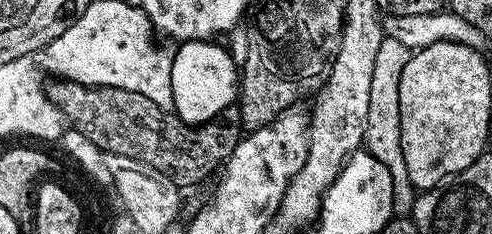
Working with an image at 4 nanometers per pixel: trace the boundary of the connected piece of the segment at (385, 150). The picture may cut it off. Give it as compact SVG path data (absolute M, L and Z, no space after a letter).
M384 38L378 49L378 57L374 57L374 77L370 77L370 109L366 109L366 125L364 126L363 146L378 157L386 169L390 169L390 177L394 181L394 201L392 206L395 214L407 216L412 209L414 188L404 173L404 158L400 141L400 114L398 113L398 81L402 77L402 69L408 64L410 50L398 41Z

